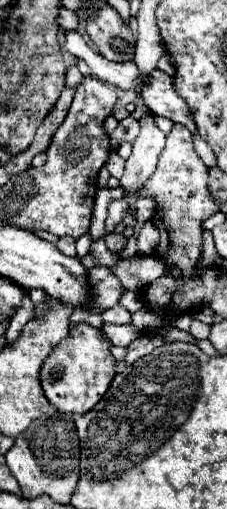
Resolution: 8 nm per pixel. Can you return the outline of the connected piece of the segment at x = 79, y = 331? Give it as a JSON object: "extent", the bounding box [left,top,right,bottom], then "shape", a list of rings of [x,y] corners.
{"extent":[40,323,116,415],"shape":[[[86,323],[70,327],[70,337],[64,339],[44,361],[40,379],[42,389],[48,401],[60,411],[68,415],[84,415],[88,413],[100,397],[108,391],[116,371],[114,371],[114,357],[108,349],[108,341],[98,337],[100,329],[94,329]]]}

